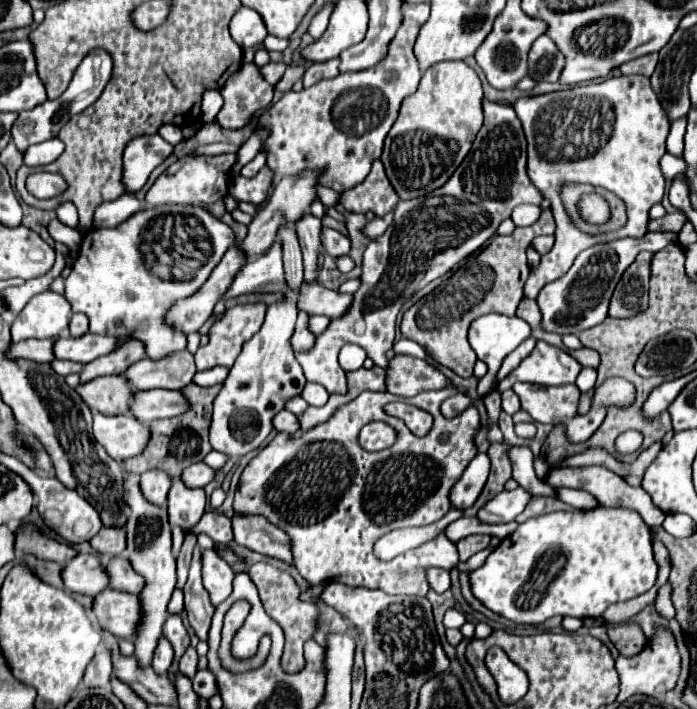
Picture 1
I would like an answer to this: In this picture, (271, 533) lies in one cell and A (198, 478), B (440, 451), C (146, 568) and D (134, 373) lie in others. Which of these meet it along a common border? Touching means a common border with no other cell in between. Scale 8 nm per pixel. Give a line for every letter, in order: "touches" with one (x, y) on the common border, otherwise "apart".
A: apart
B: touches (274, 525)
C: apart
D: apart

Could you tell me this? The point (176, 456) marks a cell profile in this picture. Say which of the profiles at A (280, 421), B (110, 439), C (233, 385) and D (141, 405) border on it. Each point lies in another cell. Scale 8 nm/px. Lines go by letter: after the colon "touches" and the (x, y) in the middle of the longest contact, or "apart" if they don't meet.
A: apart
B: touches (145, 445)
C: touches (211, 417)
D: touches (175, 415)

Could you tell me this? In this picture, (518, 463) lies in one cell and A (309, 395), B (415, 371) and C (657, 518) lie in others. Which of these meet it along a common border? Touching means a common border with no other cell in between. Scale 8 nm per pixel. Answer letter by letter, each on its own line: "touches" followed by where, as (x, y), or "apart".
A: apart
B: apart
C: touches (549, 485)

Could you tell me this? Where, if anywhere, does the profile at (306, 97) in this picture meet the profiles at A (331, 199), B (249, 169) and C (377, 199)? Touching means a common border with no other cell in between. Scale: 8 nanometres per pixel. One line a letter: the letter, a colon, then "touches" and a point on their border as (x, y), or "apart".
A: touches (329, 187)
B: touches (265, 158)
C: touches (363, 179)

